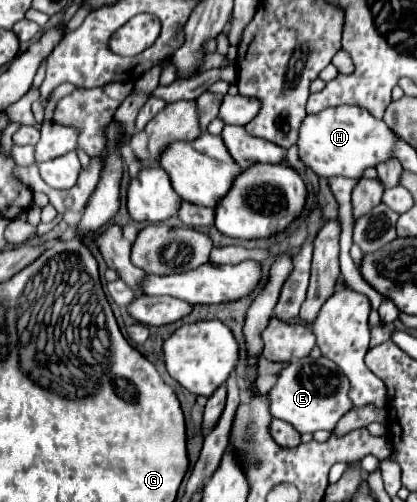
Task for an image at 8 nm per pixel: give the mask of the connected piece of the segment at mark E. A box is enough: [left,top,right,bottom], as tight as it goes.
[269,356,353,434]

